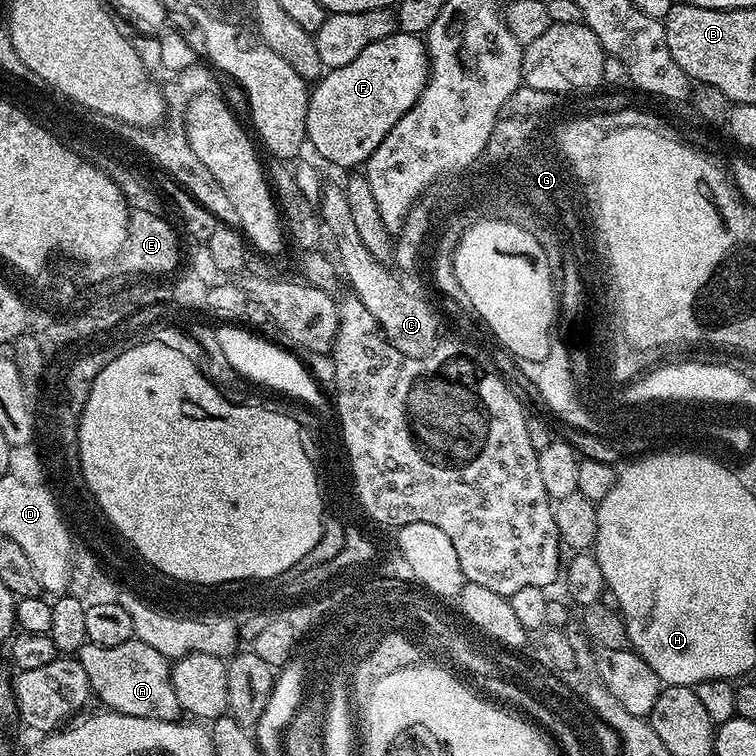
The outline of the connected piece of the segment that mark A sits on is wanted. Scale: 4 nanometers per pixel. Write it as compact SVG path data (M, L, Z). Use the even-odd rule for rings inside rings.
M133 638L122 642L122 646L85 643L78 651L78 659L86 678L90 678L92 694L102 698L110 712L159 720L174 720L181 715L178 694L174 694L172 685L172 664L146 642Z

